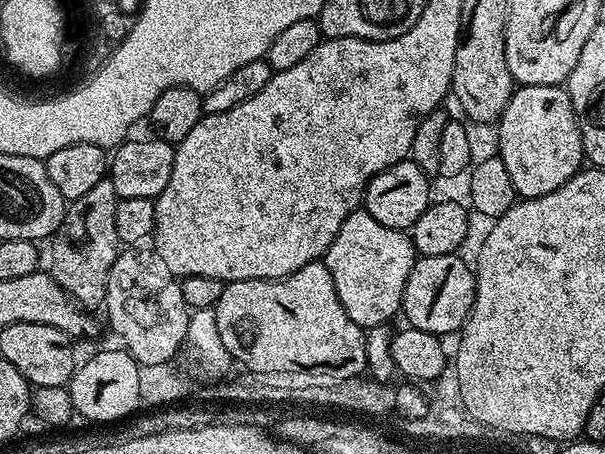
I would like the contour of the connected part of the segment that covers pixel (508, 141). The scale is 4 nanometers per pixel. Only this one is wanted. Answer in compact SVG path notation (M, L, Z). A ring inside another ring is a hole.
M520 86L513 89L510 100L498 119L500 126L499 158L510 172L510 180L521 199L546 196L546 192L554 192L566 184L574 175L580 173L586 159L582 148L582 136L578 128L578 120L574 112L574 104L570 100L567 89L558 86Z

